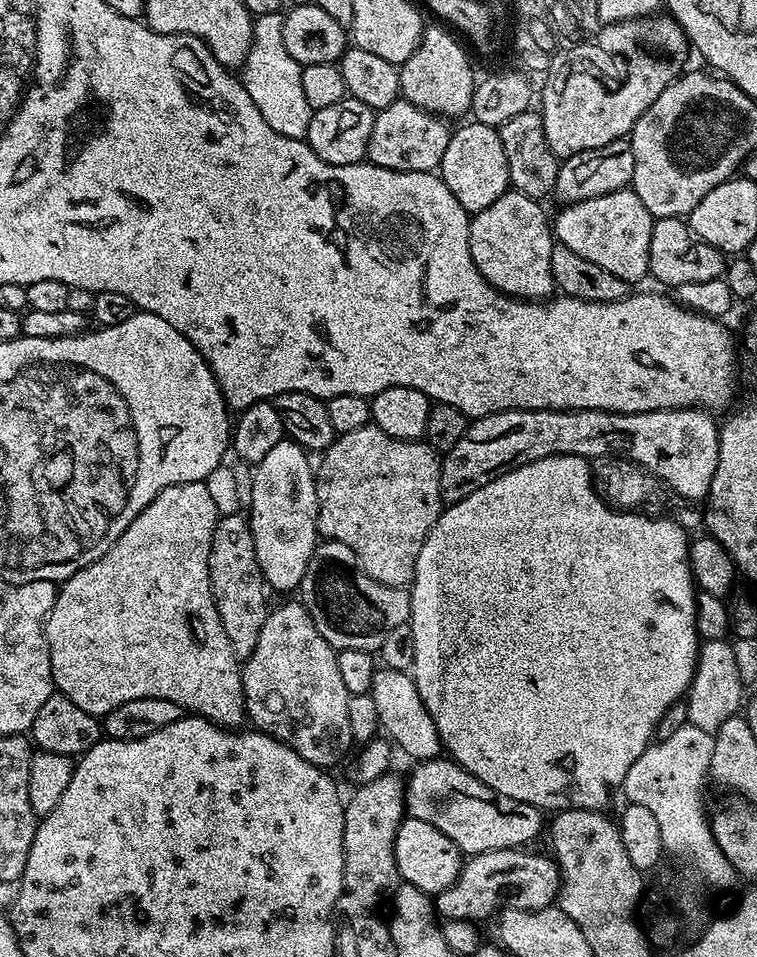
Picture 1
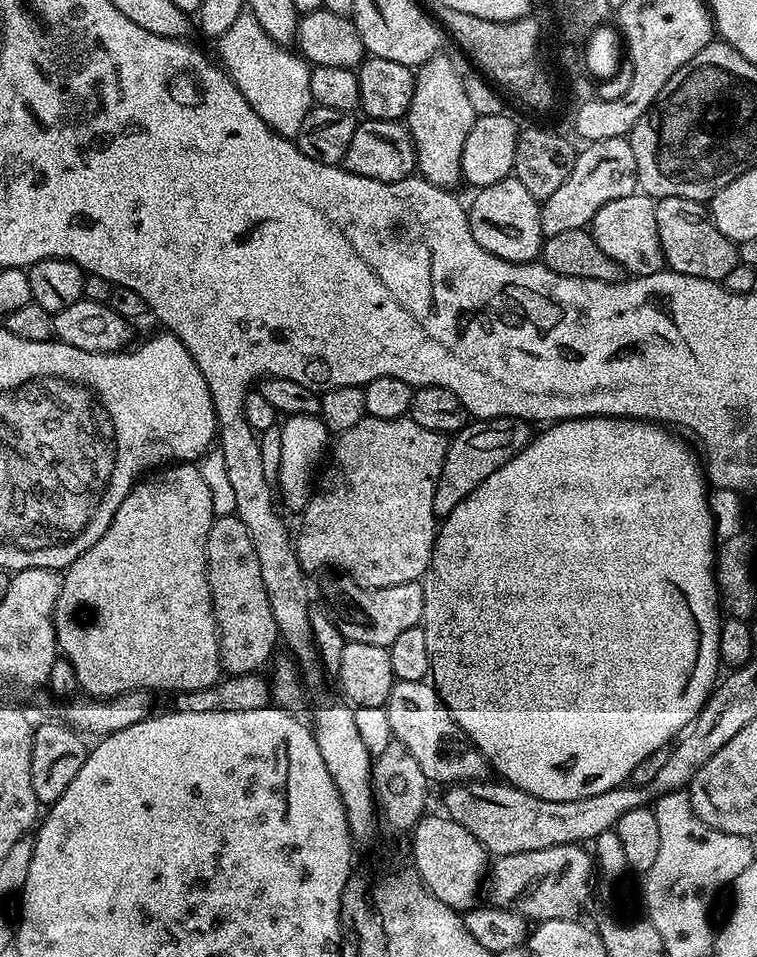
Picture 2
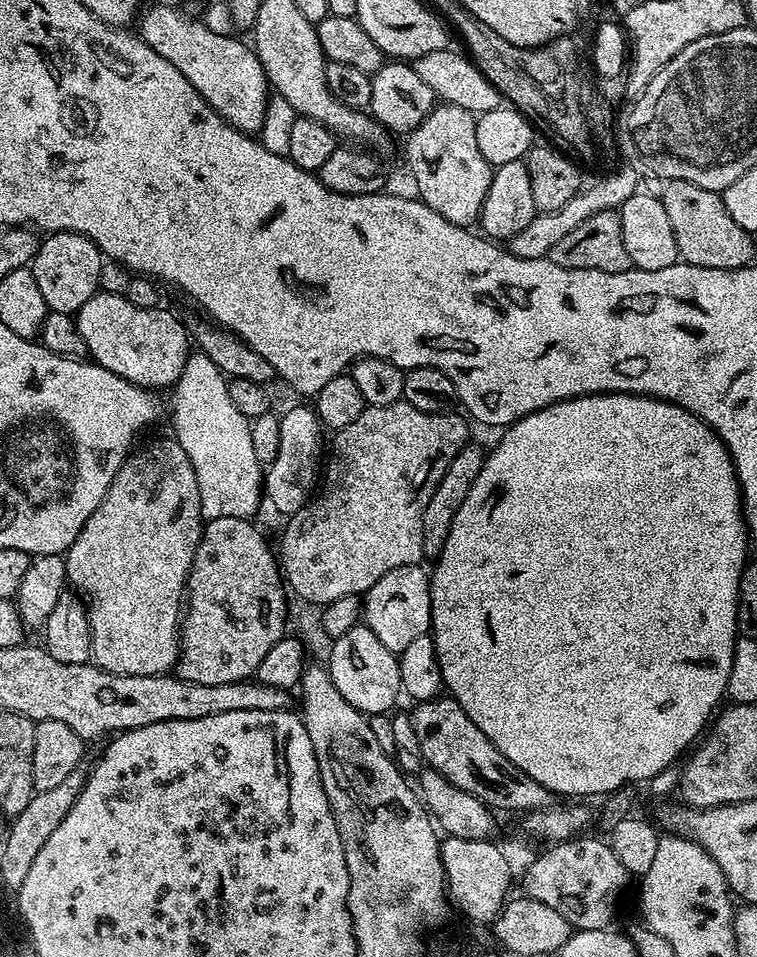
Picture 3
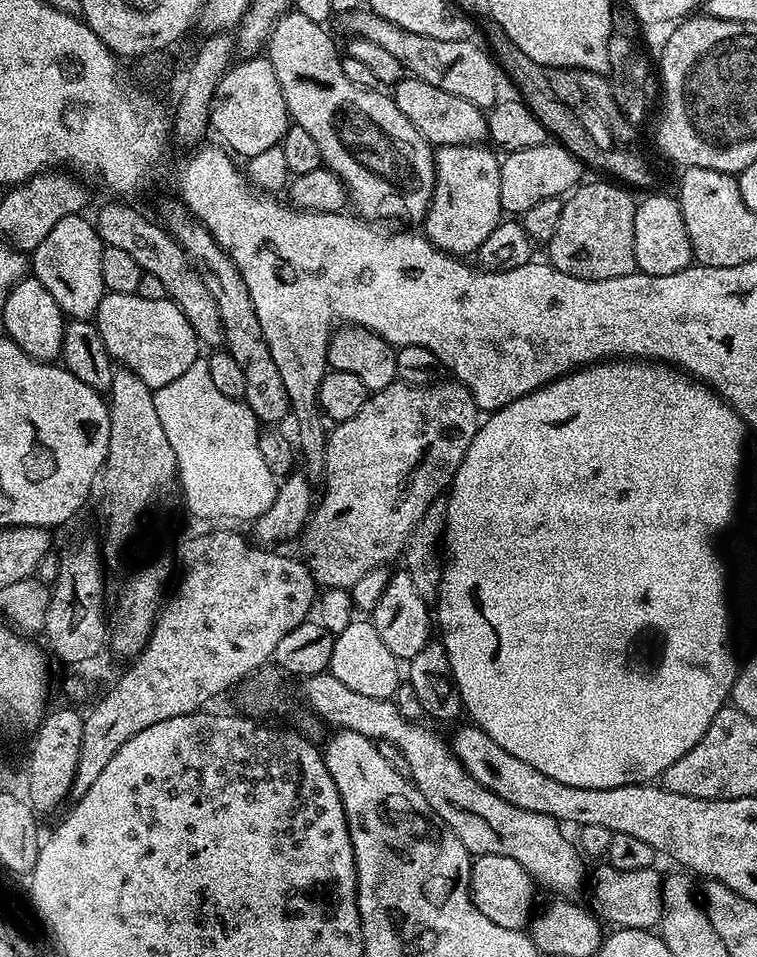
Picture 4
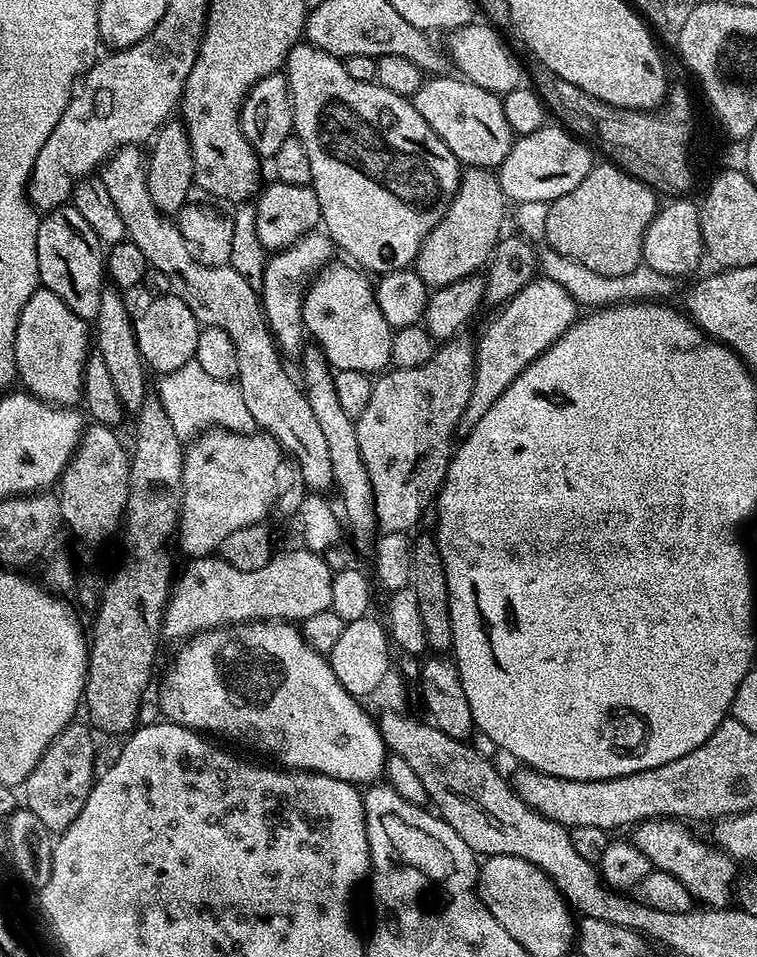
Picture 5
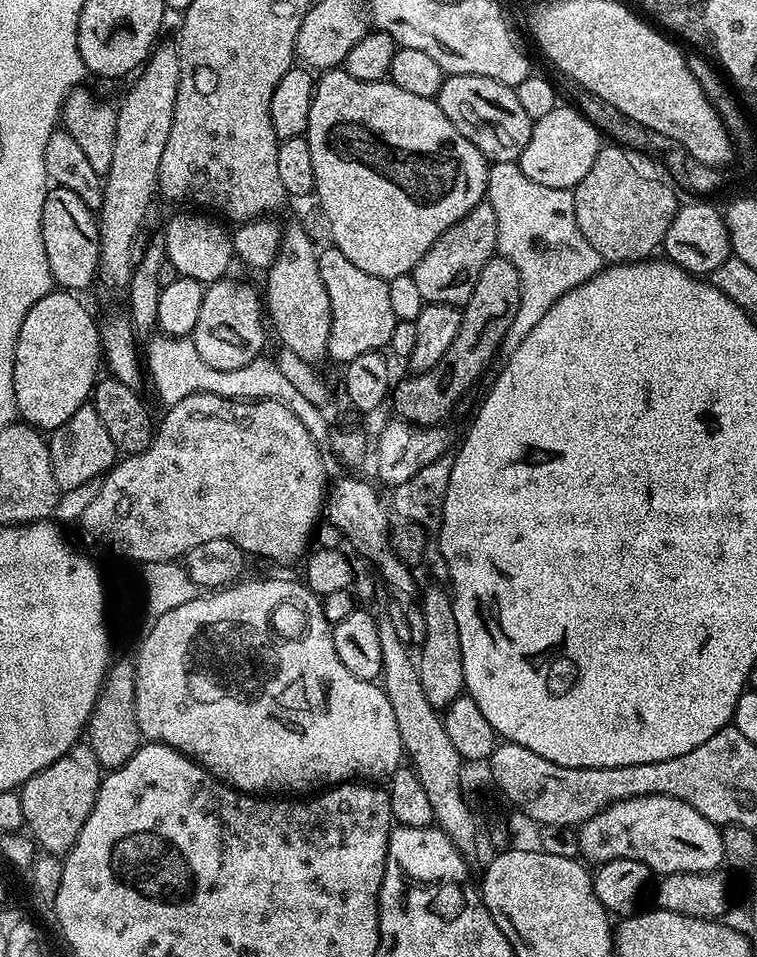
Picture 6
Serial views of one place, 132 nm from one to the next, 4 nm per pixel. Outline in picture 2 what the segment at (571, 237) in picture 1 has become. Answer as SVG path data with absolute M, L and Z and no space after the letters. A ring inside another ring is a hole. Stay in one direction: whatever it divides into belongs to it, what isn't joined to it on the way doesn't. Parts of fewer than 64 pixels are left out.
M633 194L626 198L614 198L614 202L606 202L598 214L594 214L590 231L594 242L602 246L605 254L610 254L618 266L624 268L625 273L632 276L649 276L665 271L666 265L662 254L662 242L658 242L658 214L656 213L656 200L651 196L643 194Z

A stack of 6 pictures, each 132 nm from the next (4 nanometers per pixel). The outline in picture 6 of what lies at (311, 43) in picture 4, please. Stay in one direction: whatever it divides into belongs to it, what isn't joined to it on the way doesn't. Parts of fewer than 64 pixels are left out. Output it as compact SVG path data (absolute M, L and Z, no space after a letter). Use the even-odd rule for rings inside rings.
M343 67L321 71L312 90L312 105L306 135L310 146L310 159L314 162L316 183L314 196L315 199L320 199L320 208L328 219L328 232L332 235L331 243L338 250L342 250L342 254L346 254L346 258L350 258L350 262L354 262L358 270L366 270L366 274L374 274L389 282L397 280L399 276L409 275L412 268L418 266L422 254L426 254L426 250L430 250L430 246L434 246L434 242L442 233L450 230L454 222L466 218L466 214L470 214L474 206L481 204L488 190L490 162L482 154L482 150L478 150L478 146L474 146L474 142L470 142L466 134L461 134L458 126L454 126L454 122L450 122L446 114L442 114L435 99L418 98L418 94L398 90L398 86L394 86L387 79L362 82L358 78L350 78L350 74L344 71Z

